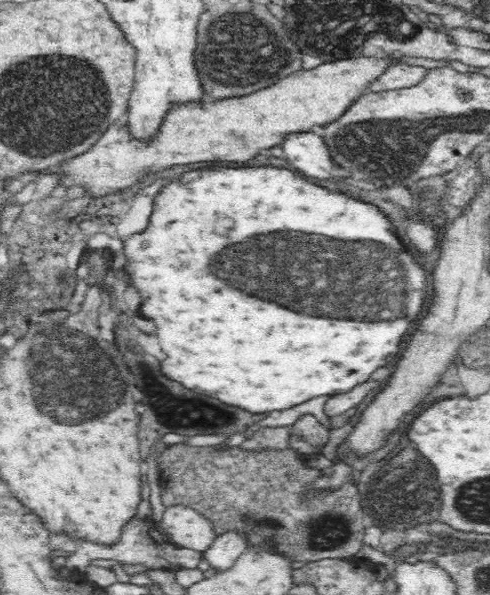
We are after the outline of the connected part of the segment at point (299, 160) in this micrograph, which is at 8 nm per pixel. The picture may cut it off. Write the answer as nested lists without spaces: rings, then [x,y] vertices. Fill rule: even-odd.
[[[314,132],[294,133],[281,144],[285,159],[293,163],[303,175],[315,179],[333,179],[333,171],[339,167],[331,159],[331,153],[324,138]]]

